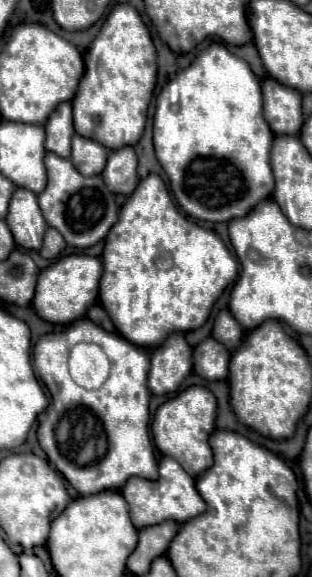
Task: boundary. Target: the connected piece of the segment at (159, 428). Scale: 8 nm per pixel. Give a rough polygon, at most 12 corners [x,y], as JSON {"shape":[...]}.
{"shape":[[192,385],[156,409],[154,443],[196,477],[214,463],[216,397]]}

